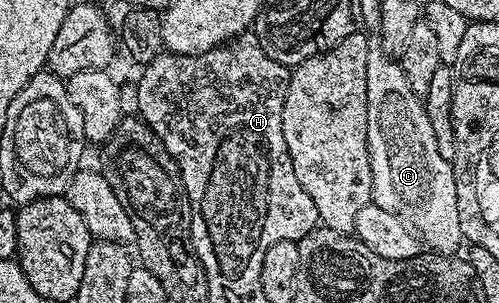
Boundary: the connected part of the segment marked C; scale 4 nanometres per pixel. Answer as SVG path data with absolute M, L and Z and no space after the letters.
M369 39L369 66L365 70L367 83L367 141L369 158L373 170L371 199L381 210L399 216L410 226L432 253L458 253L459 244L464 243L461 218L457 206L457 182L452 161L441 158L437 151L437 138L433 138L433 126L429 126L429 114L420 96L409 86L402 63L383 49L378 39Z

